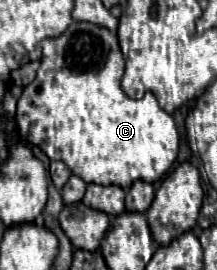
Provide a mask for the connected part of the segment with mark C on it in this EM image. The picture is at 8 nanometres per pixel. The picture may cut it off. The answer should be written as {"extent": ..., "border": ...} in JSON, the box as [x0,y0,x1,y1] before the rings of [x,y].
{"extent":[16,21,178,189],"border":[[[72,21],[60,37],[44,39],[42,51],[44,55],[38,75],[28,87],[24,87],[22,99],[18,99],[16,125],[20,137],[38,145],[50,159],[64,161],[70,171],[86,179],[86,183],[120,185],[128,189],[134,179],[146,179],[148,183],[160,181],[176,161],[178,129],[172,115],[158,105],[150,91],[142,99],[130,99],[122,91],[120,77],[124,73],[124,57],[116,33],[94,23]]]}

